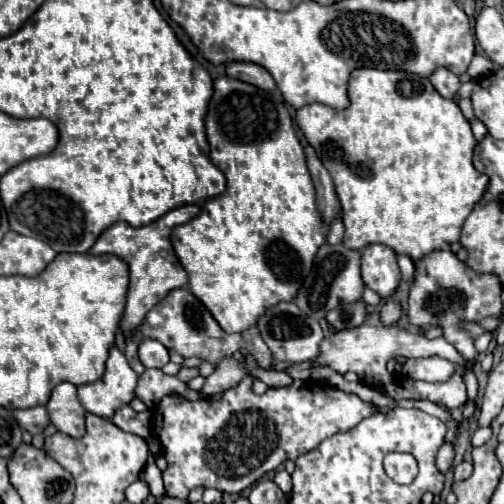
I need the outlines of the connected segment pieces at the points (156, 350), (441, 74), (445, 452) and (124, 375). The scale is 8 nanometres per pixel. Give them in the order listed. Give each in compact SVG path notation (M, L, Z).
M142 339L138 345L138 355L144 367L164 367L168 359L168 349L156 339Z
M438 67L432 71L432 75L428 77L430 83L434 83L434 89L446 97L446 99L456 99L456 91L460 87L458 75L454 75L452 71L448 71L446 67Z
M444 443L440 447L438 455L436 455L436 467L438 467L438 471L446 473L450 469L450 465L452 465L452 459L454 459L454 447L452 447L452 443Z
M114 345L110 349L104 375L94 383L80 385L78 399L88 413L110 419L118 407L132 401L136 381L138 375L128 365L124 353Z

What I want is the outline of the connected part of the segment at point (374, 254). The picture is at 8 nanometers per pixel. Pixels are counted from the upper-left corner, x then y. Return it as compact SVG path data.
M368 245L362 253L362 279L380 297L392 297L400 283L396 253L386 245Z

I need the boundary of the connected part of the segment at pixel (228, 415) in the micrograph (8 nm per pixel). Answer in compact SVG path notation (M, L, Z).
M244 377L242 383L234 389L228 389L224 395L222 395L222 401L184 401L184 399L174 399L170 395L166 395L160 405L154 409L154 417L152 417L152 431L156 433L156 437L160 439L160 445L162 445L162 455L166 457L168 461L168 469L162 473L164 477L164 487L166 487L166 493L170 497L178 497L178 499L188 499L188 493L190 489L202 485L202 487L214 487L218 491L224 491L224 493L242 493L246 487L250 487L252 483L256 483L264 473L268 471L274 471L280 463L284 463L286 459L298 459L298 455L304 455L304 453L310 453L314 451L314 447L318 447L318 443L322 443L322 439L328 439L330 435L338 433L338 431L348 431L352 429L356 423L360 423L362 419L370 417L376 413L376 405L374 403L368 403L368 401L362 401L356 393L346 393L338 387L330 387L330 385L324 385L320 381L314 381L314 379L306 379L306 381L294 381L292 385L288 387L278 387L278 389L268 389L264 395L256 395L252 393L253 377Z

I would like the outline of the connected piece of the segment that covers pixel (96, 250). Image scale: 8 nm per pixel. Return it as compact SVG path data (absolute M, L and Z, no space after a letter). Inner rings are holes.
M182 205L182 207L168 211L166 215L162 215L160 219L156 219L154 223L144 225L144 227L134 229L128 223L114 223L90 247L90 251L88 251L90 255L104 255L104 253L116 255L130 269L126 309L124 309L124 315L120 321L120 331L124 333L124 337L134 337L138 333L142 319L146 317L146 311L150 311L150 307L154 307L158 301L162 301L172 289L184 287L188 283L188 275L182 269L182 265L170 245L170 231L178 223L186 223L192 217L196 217L198 213L200 213L198 205Z

